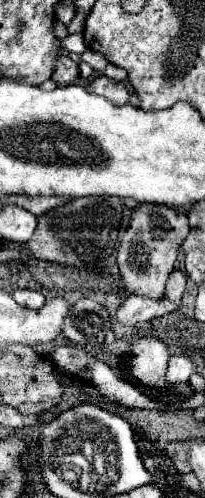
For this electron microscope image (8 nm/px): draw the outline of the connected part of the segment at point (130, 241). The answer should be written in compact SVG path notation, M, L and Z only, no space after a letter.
M137 204L131 214L131 224L125 230L119 248L117 248L117 262L119 274L123 284L131 288L131 294L161 300L165 292L165 282L175 268L177 252L183 240L189 234L189 220L185 214L179 214L171 206L163 204Z

